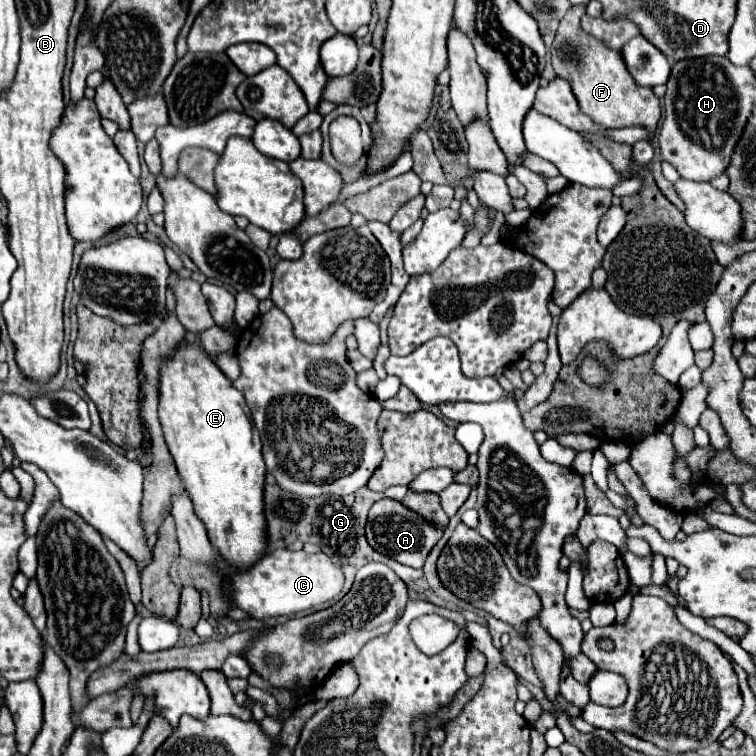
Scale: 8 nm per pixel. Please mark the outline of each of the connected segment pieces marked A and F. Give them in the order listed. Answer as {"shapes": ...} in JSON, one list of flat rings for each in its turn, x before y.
{"shapes":[[[380,499,378,503,372,505,370,513,368,513,368,525,366,525,366,539,368,543,382,555,414,567,414,569,422,569,428,551,434,547,434,543,442,537,442,529,440,525,432,525,430,521,426,521,422,515,414,513,412,509,408,509,406,505,402,505,400,501,394,499]],[[574,5,560,21,550,55,556,77,562,77,570,83,580,111,592,117,592,121,602,129,612,131,640,125,650,133,652,139,662,115,658,97,652,93,652,89,636,89,636,85,632,85,632,77,628,77,624,61,620,61,620,51,608,49,602,41,596,41,592,35,580,29,580,17,584,15,584,11,584,5]]]}

